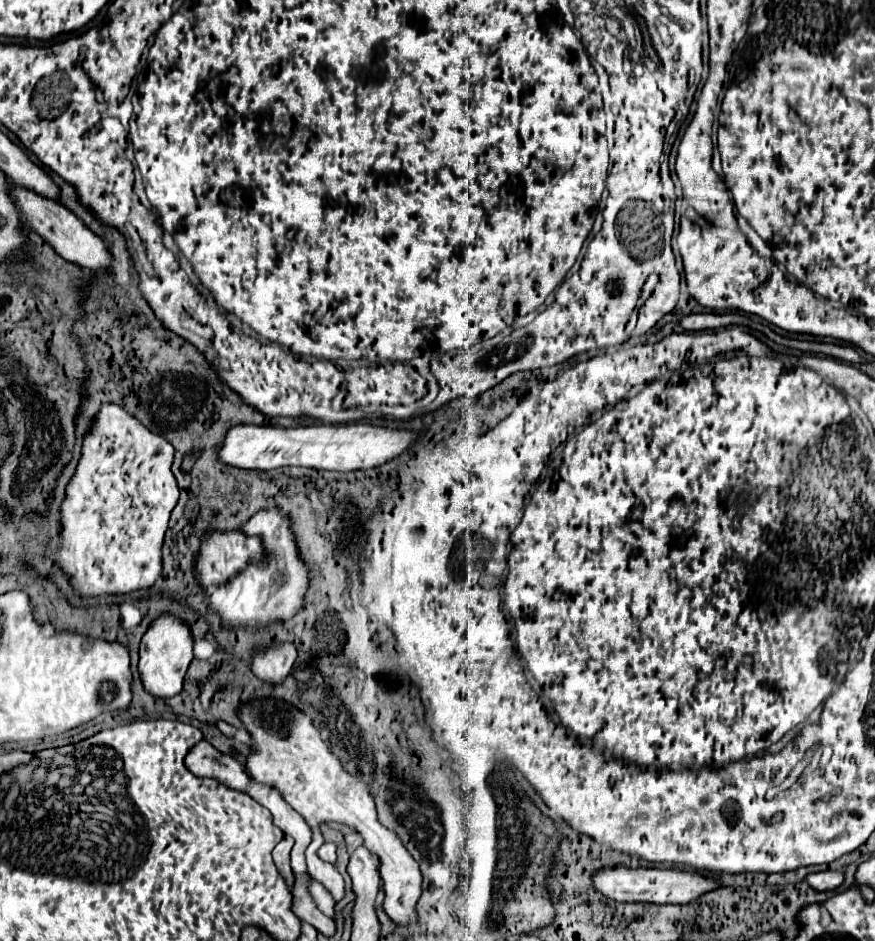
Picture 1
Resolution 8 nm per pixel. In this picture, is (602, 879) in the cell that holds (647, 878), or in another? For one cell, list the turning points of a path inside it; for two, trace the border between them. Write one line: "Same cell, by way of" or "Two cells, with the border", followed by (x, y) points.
Same cell, by way of (624, 876)

